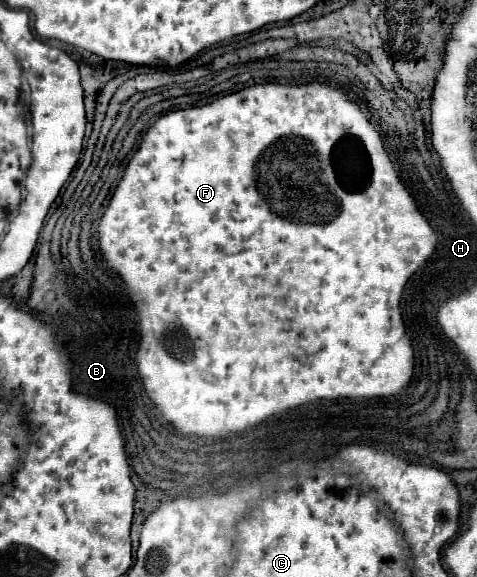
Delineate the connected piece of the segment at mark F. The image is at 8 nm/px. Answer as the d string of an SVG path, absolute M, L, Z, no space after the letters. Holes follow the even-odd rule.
M278 82L252 84L212 103L168 112L158 118L144 134L136 154L130 158L128 168L100 218L98 242L104 262L120 276L126 294L134 298L136 304L140 344L134 362L144 392L180 436L228 438L262 424L282 410L290 410L292 404L340 398L390 398L406 392L410 386L414 376L414 348L398 306L410 276L436 252L438 236L400 182L394 164L384 150L380 132L362 108L338 86L320 82L302 86ZM294 358L308 358L310 362L302 364Z

